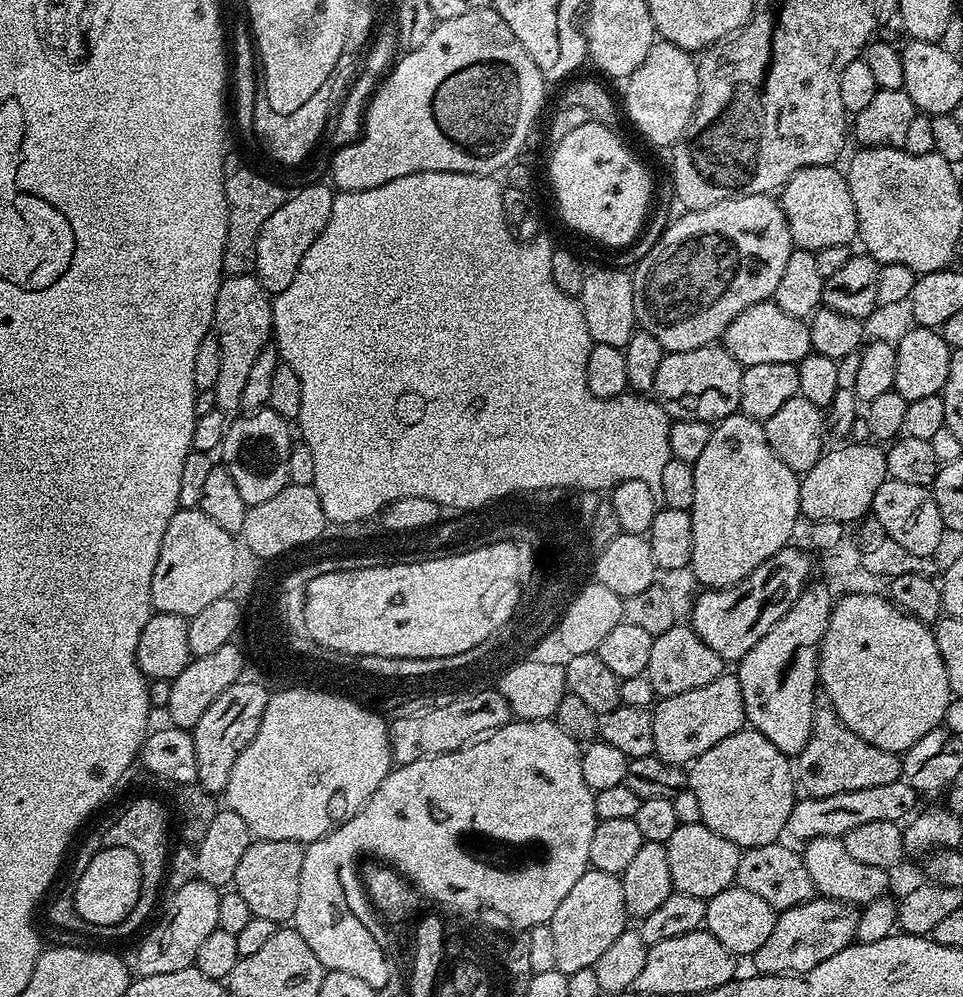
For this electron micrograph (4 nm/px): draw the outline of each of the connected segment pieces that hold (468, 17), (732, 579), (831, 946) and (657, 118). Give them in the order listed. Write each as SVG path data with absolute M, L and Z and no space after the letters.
M483 8L482 10L470 10L470 14L458 14L458 18L441 20L433 28L430 38L418 46L418 50L404 52L391 65L390 71L385 75L382 83L372 93L372 99L364 110L364 131L354 143L344 148L335 149L332 156L332 180L339 191L357 192L358 190L374 190L374 186L386 186L386 182L394 182L394 178L406 178L406 174L418 174L419 172L472 172L476 176L496 174L496 171L507 169L517 159L516 156L524 148L528 135L532 132L532 123L544 104L544 87L546 81L544 75L538 70L538 66L526 54L522 42L514 38L510 26L502 22L495 8Z
M743 414L728 416L713 427L710 442L696 463L694 470L694 506L691 508L694 526L694 550L690 572L705 589L728 588L742 582L766 558L778 554L778 550L789 547L796 519L801 519L799 488L801 477L766 442L761 421Z
M817 895L805 904L788 908L777 915L774 931L750 957L750 964L762 976L786 976L814 970L818 962L826 962L826 958L838 954L838 950L856 940L859 917L857 905Z
M658 40L652 44L638 70L625 81L624 112L626 112L637 130L648 141L666 148L675 145L684 135L693 110L700 97L697 61L684 48L674 46L668 41Z

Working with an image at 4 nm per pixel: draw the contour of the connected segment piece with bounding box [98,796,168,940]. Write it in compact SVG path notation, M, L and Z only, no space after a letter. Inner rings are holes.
M144 796L136 800L104 832L103 847L121 847L130 850L138 858L141 867L141 892L134 908L126 914L124 920L116 925L102 925L99 934L112 940L115 936L128 936L131 932L139 933L145 927L144 919L152 912L156 904L156 895L160 892L160 883L164 880L164 867L168 864L168 816L156 800ZM144 924L144 925L143 925ZM141 927L141 928L140 928ZM140 928L140 929L139 929Z

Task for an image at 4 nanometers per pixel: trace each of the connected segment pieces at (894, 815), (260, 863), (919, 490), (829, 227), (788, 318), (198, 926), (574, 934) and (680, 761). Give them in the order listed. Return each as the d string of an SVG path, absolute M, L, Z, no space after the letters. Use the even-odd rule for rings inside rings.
M904 779L886 782L886 786L870 786L870 790L848 790L846 794L830 794L826 798L797 799L792 805L792 813L788 819L787 835L799 842L807 842L823 836L839 836L843 838L854 826L863 826L866 822L894 822L900 824L907 821L917 811L918 793Z
M253 839L234 871L234 890L242 895L253 917L272 919L277 926L291 921L298 910L305 845L294 840Z
M888 478L873 496L870 512L878 522L882 522L886 534L890 534L890 538L894 538L894 542L900 543L904 549L910 550L910 554L936 556L939 553L940 543L946 537L946 529L931 487Z
M830 164L803 168L779 189L778 199L786 214L792 243L796 248L816 253L826 246L851 245L857 239L854 198L850 198L847 175L838 169Z
M774 302L755 304L742 310L742 314L730 322L723 334L722 346L742 366L758 366L758 362L790 362L797 365L812 351L808 325L807 319L786 314L786 310Z
M191 878L173 894L160 916L160 921L143 933L144 941L136 952L136 968L140 976L174 974L174 970L186 970L196 963L202 942L218 928L218 904L221 893L214 885Z
M589 870L574 882L570 894L558 902L551 920L546 925L547 935L555 941L550 955L556 961L555 969L563 976L574 974L574 970L595 968L598 958L629 927L630 917L626 910L626 898L622 892L619 875Z
M735 674L714 678L710 686L701 686L699 690L665 696L651 709L651 714L654 718L655 757L679 766L691 765L692 761L706 754L710 746L718 746L722 738L730 738L730 734L741 731L746 724L742 686Z

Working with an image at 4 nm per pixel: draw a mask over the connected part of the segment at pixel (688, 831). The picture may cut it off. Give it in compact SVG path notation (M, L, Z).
M702 822L678 825L674 834L670 834L667 845L670 854L670 878L675 891L707 901L714 894L736 884L741 849Z

